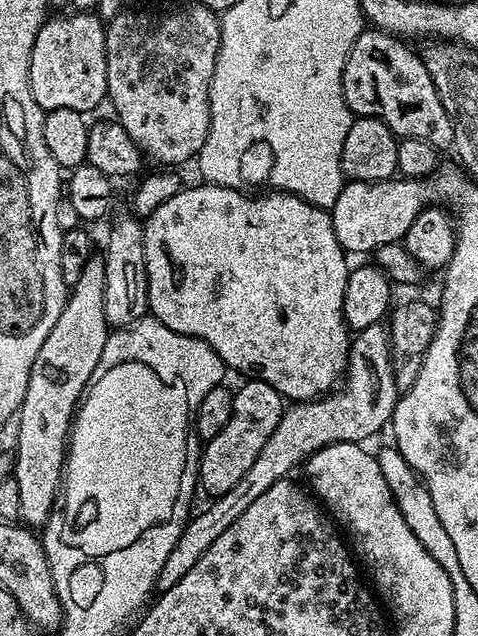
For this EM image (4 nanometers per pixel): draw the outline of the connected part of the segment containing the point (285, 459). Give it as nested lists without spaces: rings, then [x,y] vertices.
[[[376,324],[358,331],[351,343],[351,353],[348,355],[347,380],[351,384],[345,388],[336,389],[318,401],[295,402],[288,405],[283,411],[283,418],[273,436],[261,450],[261,456],[253,464],[253,468],[245,474],[241,484],[229,492],[218,495],[215,502],[208,510],[203,510],[199,515],[192,517],[184,526],[179,542],[173,548],[165,560],[165,564],[159,573],[157,583],[160,591],[168,590],[173,584],[189,572],[197,564],[197,560],[269,488],[273,488],[275,482],[288,477],[295,465],[306,463],[312,454],[317,453],[334,442],[358,442],[366,443],[366,438],[371,438],[379,429],[386,427],[390,421],[396,404],[401,397],[401,386],[395,372],[393,361],[393,344],[390,333],[382,325]]]

